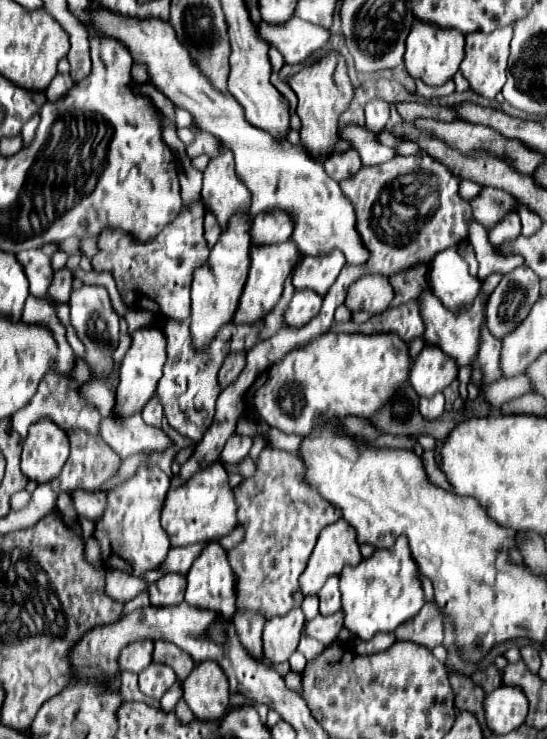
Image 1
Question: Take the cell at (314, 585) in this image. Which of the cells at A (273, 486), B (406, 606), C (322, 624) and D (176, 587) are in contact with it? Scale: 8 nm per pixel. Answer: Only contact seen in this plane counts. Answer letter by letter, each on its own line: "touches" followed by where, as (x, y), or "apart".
A: touches (311, 553)
B: touches (350, 565)
C: apart
D: apart

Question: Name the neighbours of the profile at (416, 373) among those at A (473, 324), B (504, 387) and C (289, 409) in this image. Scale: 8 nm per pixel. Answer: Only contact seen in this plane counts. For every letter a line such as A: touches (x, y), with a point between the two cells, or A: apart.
A: touches (445, 352)
B: apart
C: touches (409, 369)

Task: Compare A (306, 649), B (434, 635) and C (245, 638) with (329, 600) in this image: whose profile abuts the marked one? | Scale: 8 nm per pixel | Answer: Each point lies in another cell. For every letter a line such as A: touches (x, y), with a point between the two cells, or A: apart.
A: apart
B: apart
C: apart

